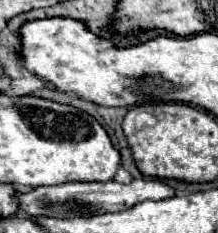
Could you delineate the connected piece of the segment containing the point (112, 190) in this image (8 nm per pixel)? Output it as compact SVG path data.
M133 179L131 183L115 183L115 181L105 181L105 183L63 183L63 185L51 185L51 187L37 187L31 193L21 195L21 211L35 217L35 215L45 215L45 217L83 217L83 215L99 215L107 211L121 211L129 209L135 203L141 203L145 199L151 201L161 201L173 195L173 189L159 179Z

